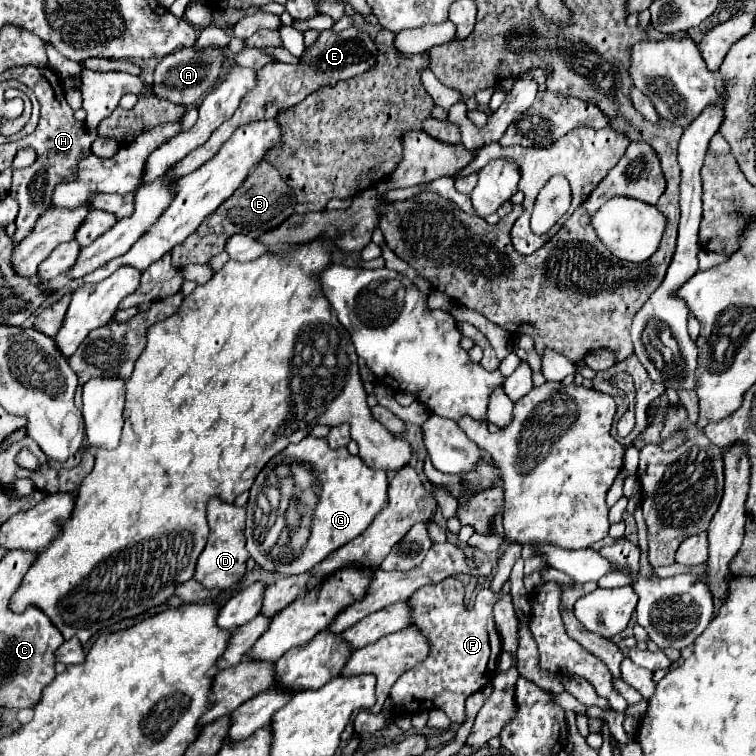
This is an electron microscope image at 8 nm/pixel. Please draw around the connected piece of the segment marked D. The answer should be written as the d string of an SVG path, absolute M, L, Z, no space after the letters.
M214 497L208 503L208 527L210 527L210 537L204 547L204 551L198 557L196 565L196 581L206 585L208 589L218 587L218 589L228 589L230 585L238 583L242 575L246 573L246 561L248 561L248 551L246 551L246 539L244 539L244 517L246 509L236 507L232 503L224 503L218 497Z

